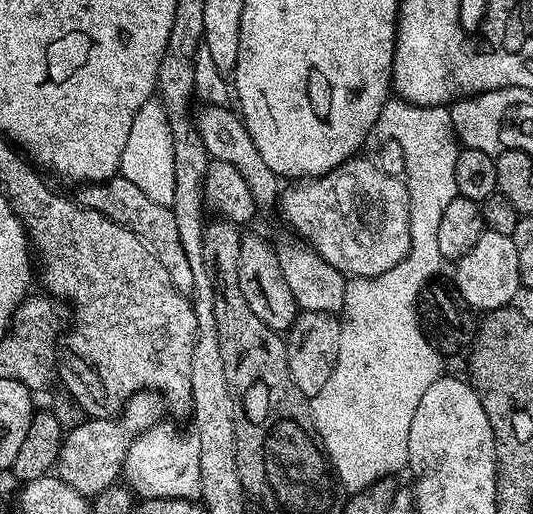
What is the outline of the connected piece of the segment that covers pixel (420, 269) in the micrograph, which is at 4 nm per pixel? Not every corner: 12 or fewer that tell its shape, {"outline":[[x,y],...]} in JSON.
{"outline":[[393,96],[413,248],[349,278],[339,352],[312,395],[342,491],[409,464],[442,377],[417,320],[458,197],[448,109]]}

